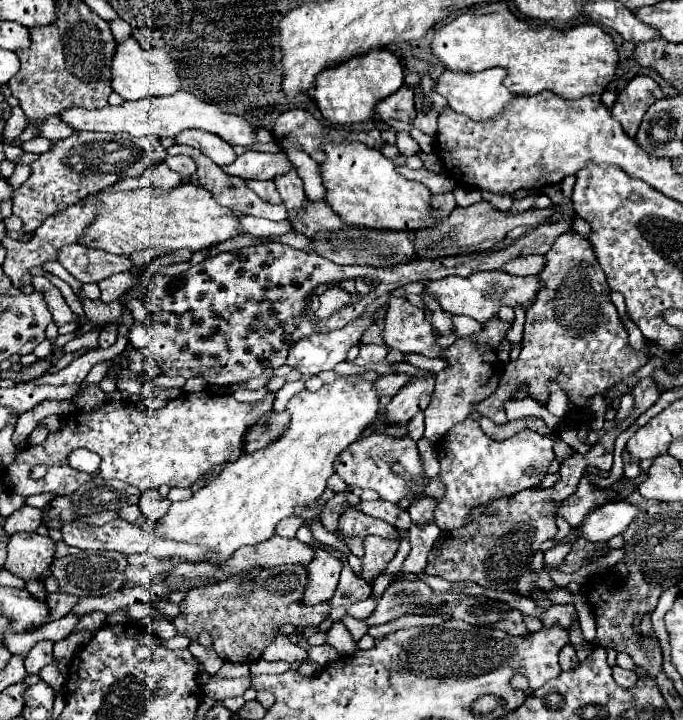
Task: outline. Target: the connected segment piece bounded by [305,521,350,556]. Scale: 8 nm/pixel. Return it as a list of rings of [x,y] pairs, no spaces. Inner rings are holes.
[[[320,521],[307,522],[305,525],[309,527],[314,538],[321,543],[338,549],[346,556],[350,554],[350,549],[347,545],[343,541],[339,540],[334,534],[328,532]]]

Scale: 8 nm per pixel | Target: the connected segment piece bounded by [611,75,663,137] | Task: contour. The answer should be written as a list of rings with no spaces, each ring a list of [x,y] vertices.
[[[637,75],[627,83],[627,87],[619,93],[615,105],[611,107],[613,117],[623,125],[625,133],[635,137],[641,119],[651,103],[661,99],[661,87],[647,75]]]

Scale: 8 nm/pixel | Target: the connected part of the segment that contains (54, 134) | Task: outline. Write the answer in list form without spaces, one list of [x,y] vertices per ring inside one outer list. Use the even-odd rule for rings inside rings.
[[[51,116],[46,119],[45,123],[39,127],[39,131],[43,137],[51,140],[65,139],[77,132],[62,122],[59,116]]]

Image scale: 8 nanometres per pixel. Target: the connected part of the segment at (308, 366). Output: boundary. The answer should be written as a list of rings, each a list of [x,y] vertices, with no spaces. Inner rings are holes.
[[[379,307],[373,315],[359,315],[357,319],[349,321],[349,325],[341,327],[341,329],[335,329],[335,331],[329,331],[329,333],[313,333],[305,339],[299,339],[295,341],[295,345],[291,345],[289,349],[289,357],[287,357],[287,365],[299,369],[303,375],[317,375],[321,371],[327,371],[327,369],[333,369],[337,363],[345,361],[345,355],[347,351],[353,347],[353,345],[359,345],[361,341],[361,335],[365,333],[365,329],[369,329],[369,325],[373,325],[377,321],[377,315],[381,313],[383,307]]]

